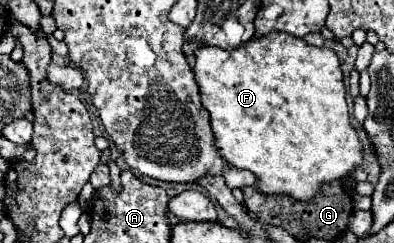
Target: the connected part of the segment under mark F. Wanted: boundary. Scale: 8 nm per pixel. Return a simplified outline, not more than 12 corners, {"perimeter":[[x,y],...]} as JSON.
{"perimeter":[[201,47],[215,145],[311,201],[361,167],[333,49]]}

